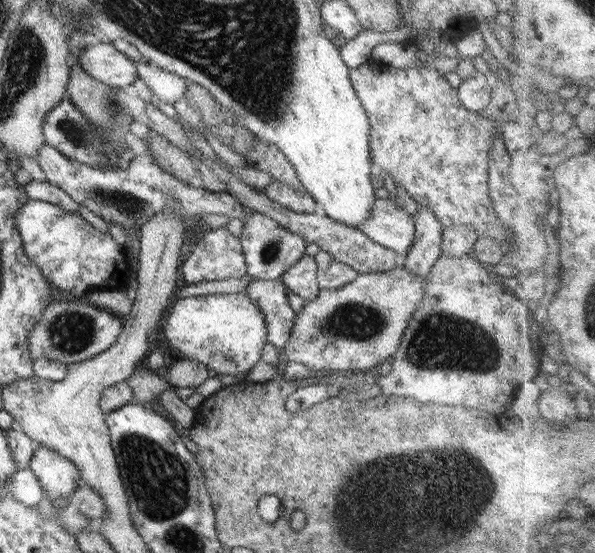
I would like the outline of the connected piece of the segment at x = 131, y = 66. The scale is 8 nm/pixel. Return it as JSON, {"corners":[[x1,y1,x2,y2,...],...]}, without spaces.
{"corners":[[99,42,81,50,79,63,89,77,114,88,129,87,138,76,137,63,109,42]]}

